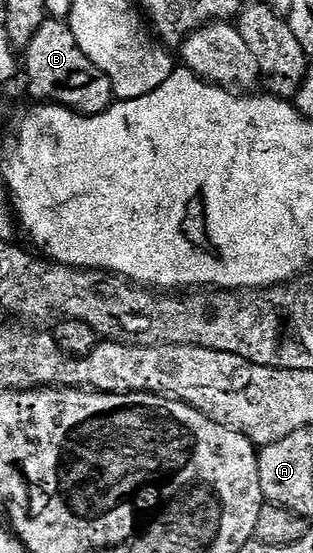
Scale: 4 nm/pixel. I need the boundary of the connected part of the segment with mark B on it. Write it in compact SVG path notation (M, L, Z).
M48 19L36 31L30 44L24 50L24 77L26 89L38 103L53 103L75 113L102 113L115 100L112 83L76 43L76 35L70 33L69 24L62 19Z

